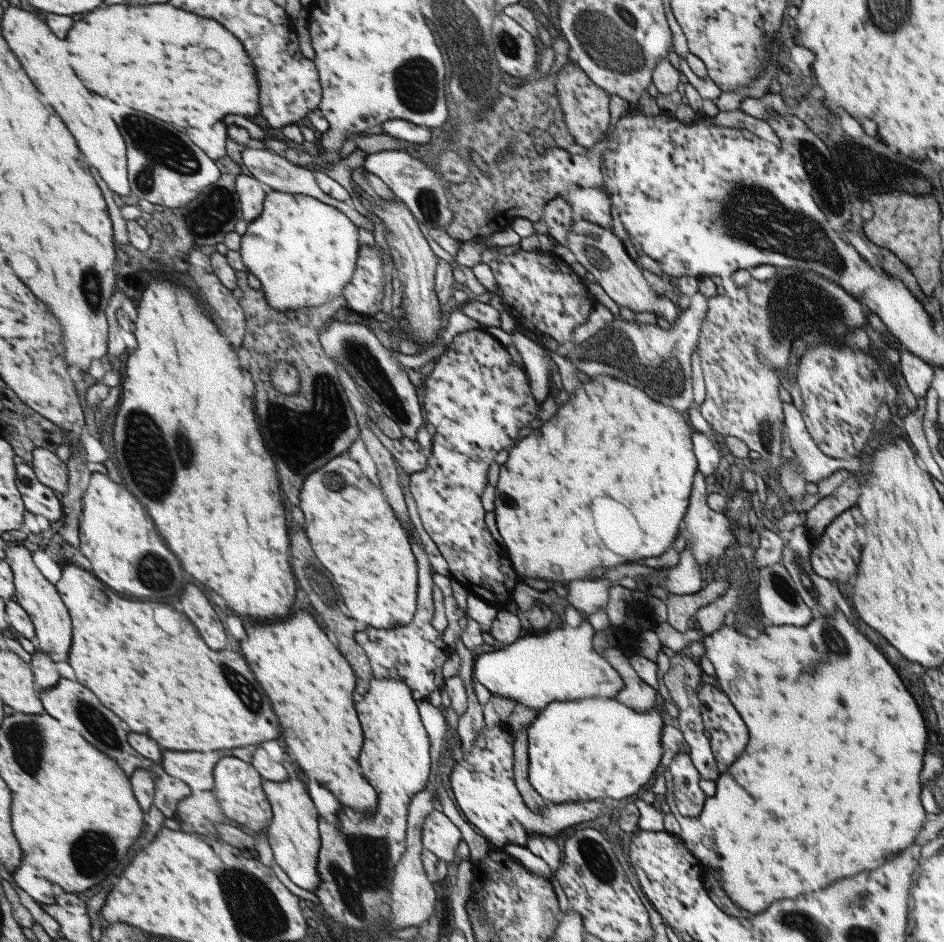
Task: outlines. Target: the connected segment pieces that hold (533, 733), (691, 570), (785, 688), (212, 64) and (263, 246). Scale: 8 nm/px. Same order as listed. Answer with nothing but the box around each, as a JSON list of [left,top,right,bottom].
[[527,696,663,802],[659,550,702,595],[663,608,928,914],[68,2,262,126],[240,189,360,310]]

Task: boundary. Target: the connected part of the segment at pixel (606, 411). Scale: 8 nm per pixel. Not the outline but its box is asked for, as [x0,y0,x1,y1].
[494,374,698,585]

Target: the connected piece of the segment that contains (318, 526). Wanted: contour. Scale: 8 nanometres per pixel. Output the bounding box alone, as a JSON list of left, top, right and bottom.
[302,454,418,630]

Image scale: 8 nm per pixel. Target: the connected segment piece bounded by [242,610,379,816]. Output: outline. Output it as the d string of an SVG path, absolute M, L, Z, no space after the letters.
M306 610L298 612L292 620L280 624L260 624L248 628L248 640L242 646L248 662L256 670L264 688L272 694L276 702L276 712L284 722L284 736L294 748L296 760L308 772L311 779L322 780L325 787L332 788L332 792L340 798L344 805L356 812L375 813L379 804L379 794L374 787L360 774L358 756L362 750L364 734L356 714L356 670L340 652L340 648L330 640L328 632L320 626L318 618Z

